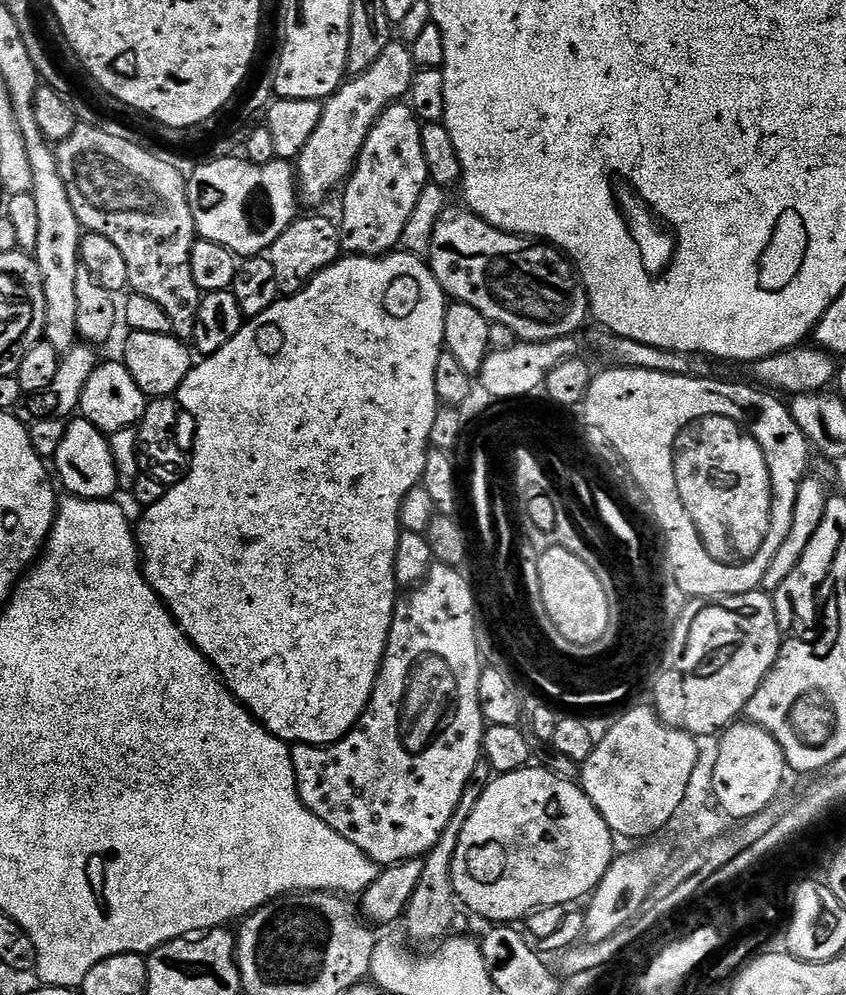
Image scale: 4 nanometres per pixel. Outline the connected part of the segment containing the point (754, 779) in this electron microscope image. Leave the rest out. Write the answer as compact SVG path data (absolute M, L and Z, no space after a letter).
M743 722L733 723L724 729L720 736L720 747L718 762L714 769L714 794L726 814L733 821L743 822L751 816L764 812L777 803L776 795L780 792L780 787L784 784L784 772L786 773L786 761L784 752L778 746L776 740L764 728Z

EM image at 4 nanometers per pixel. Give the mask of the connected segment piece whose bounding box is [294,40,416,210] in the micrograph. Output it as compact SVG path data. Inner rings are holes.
M391 40L369 69L347 79L323 103L318 127L294 161L296 194L299 203L308 207L305 209L317 209L314 207L322 205L332 191L337 191L349 179L374 122L389 105L407 97L415 71L411 47L403 41Z

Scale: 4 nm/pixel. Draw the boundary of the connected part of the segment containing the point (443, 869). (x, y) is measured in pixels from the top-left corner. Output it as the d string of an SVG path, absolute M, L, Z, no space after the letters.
M481 758L478 766L474 766L474 774L462 794L462 802L458 802L458 810L454 810L454 818L450 818L450 822L446 822L446 830L442 830L442 838L438 838L438 842L434 842L434 846L428 851L427 856L423 857L422 878L418 878L418 886L408 903L408 911L402 917L402 925L404 924L409 938L413 940L413 942L411 941L413 945L432 943L435 945L453 931L452 919L456 916L458 901L452 881L452 863L454 854L458 850L458 838L462 838L462 829L466 827L470 814L474 814L474 806L478 806L478 798L482 798L493 775L488 761Z

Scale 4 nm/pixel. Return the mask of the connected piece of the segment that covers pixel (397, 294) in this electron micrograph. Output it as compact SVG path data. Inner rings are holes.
M397 250L390 252L386 256L362 256L359 254L344 254L340 259L326 266L306 285L301 292L296 292L292 296L286 296L274 302L270 310L262 310L262 314L251 317L212 356L203 357L194 367L188 371L182 386L175 392L175 399L185 413L192 415L192 420L196 423L196 445L190 448L190 463L188 473L183 480L171 485L165 491L162 502L154 502L154 506L143 509L140 524L135 525L136 543L140 550L140 563L144 570L144 577L148 579L148 584L160 595L164 605L170 610L170 614L178 622L178 626L190 638L190 642L207 660L212 663L213 668L220 673L220 679L229 692L243 704L244 709L258 723L262 725L270 734L274 734L279 740L287 740L289 745L294 744L333 744L338 742L350 731L358 721L360 715L366 710L366 706L372 697L372 691L376 685L376 679L380 673L380 667L384 661L384 651L388 645L388 635L392 625L392 615L396 609L398 599L398 585L395 578L395 554L398 550L400 533L400 511L402 510L402 498L410 494L412 488L417 487L423 481L426 458L430 451L430 441L432 439L432 427L434 418L438 411L438 399L435 390L435 367L438 358L444 348L444 310L446 307L446 297L438 278L434 278L431 267L423 259L420 260L412 252Z

